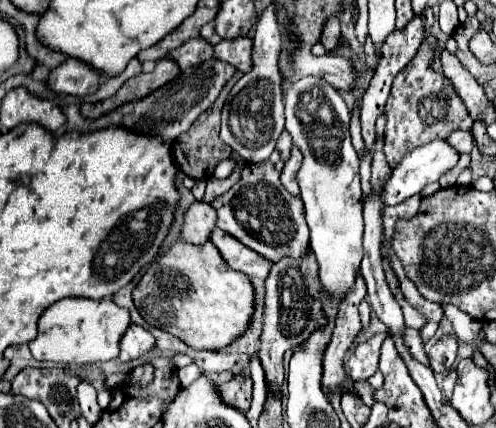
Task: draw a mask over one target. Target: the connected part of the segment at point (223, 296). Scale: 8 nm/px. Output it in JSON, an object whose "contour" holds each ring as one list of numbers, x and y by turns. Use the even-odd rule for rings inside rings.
{"contour":[[191,204,181,234,185,242,175,242,167,254,159,256,133,290,133,302,147,324,163,328,195,350,211,352,223,350,241,338,249,330,255,312,255,290,251,280,231,270,215,244,207,242,215,226,217,212,211,204]]}

